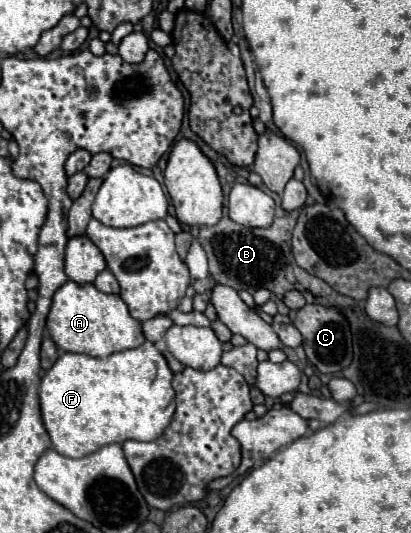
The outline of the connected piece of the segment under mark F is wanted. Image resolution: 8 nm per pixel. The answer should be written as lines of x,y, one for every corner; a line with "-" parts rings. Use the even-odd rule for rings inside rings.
152,342
108,358
62,354
40,384
42,420
54,450
68,458
82,458
114,442
156,440
176,410
170,382
172,370

